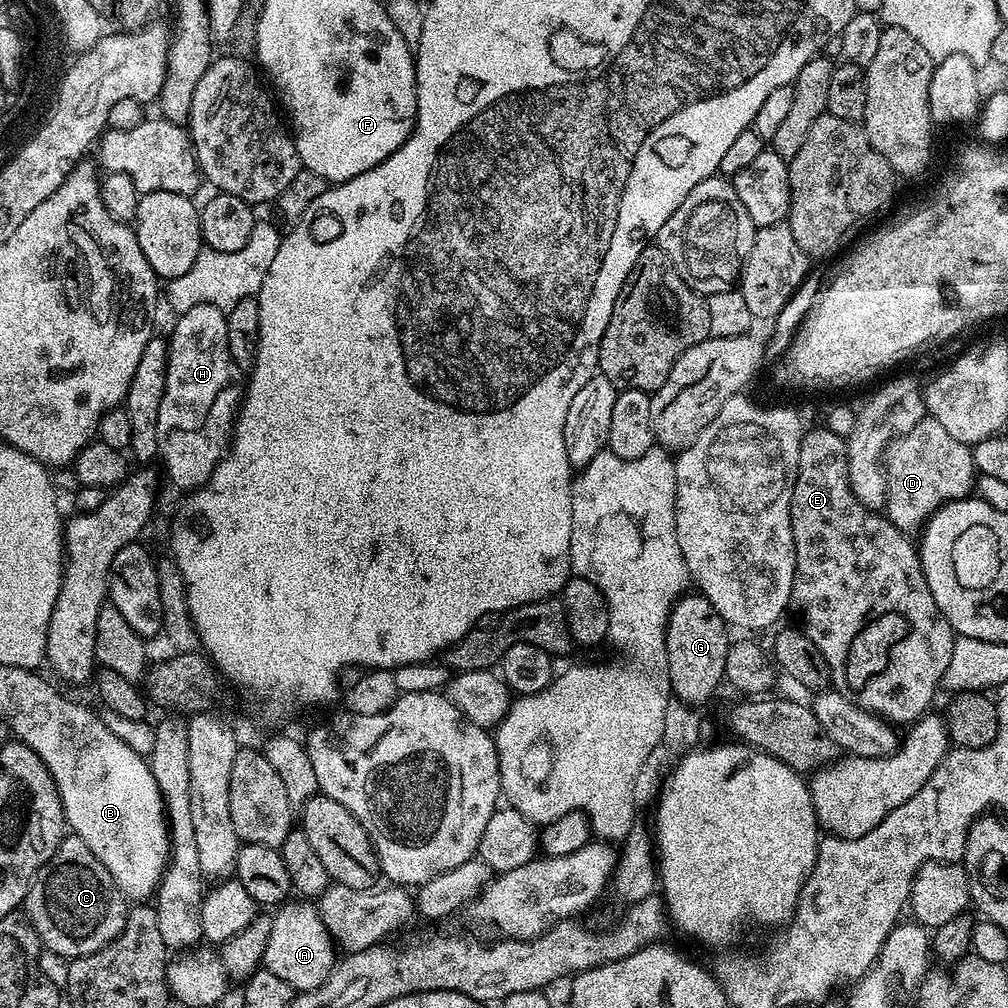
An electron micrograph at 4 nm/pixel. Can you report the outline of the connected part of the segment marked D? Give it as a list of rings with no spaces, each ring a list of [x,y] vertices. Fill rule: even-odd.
[[[931,418],[918,422],[918,426],[914,426],[914,430],[896,437],[888,445],[884,452],[884,473],[888,479],[888,498],[886,501],[888,521],[899,532],[905,534],[919,533],[928,523],[928,519],[944,504],[949,504],[952,500],[971,497],[978,477],[978,471],[972,457],[972,448],[950,438],[946,426],[942,426],[942,422]]]

